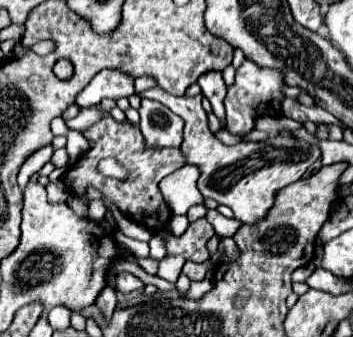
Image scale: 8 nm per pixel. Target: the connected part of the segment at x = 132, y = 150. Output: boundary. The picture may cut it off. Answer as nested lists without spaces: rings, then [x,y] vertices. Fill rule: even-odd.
[[[104,113],[104,117],[100,121],[96,121],[92,127],[84,129],[82,135],[88,141],[94,141],[94,147],[66,173],[66,183],[68,183],[68,191],[72,195],[78,195],[82,199],[86,197],[86,187],[92,185],[96,187],[110,203],[114,203],[126,217],[150,227],[150,231],[162,231],[164,225],[168,223],[170,217],[170,209],[162,199],[162,193],[158,189],[158,183],[174,173],[176,169],[184,167],[186,161],[182,157],[180,149],[142,149],[142,135],[138,133],[138,127],[134,123],[130,123],[128,119],[118,123],[114,121],[108,113]],[[104,157],[114,157],[124,169],[128,169],[128,181],[118,181],[112,177],[104,177],[98,173],[98,161]],[[132,169],[138,169],[138,177],[132,173]]]

